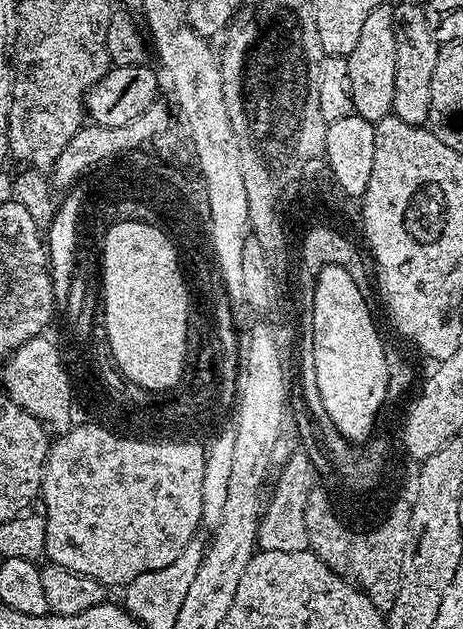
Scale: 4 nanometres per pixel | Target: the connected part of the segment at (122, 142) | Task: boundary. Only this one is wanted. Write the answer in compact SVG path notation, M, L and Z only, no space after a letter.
M156 101L147 109L140 117L136 117L128 125L123 127L100 127L97 125L83 126L82 130L76 133L76 137L72 137L72 141L68 141L68 145L64 149L64 153L60 153L60 157L52 168L52 183L55 188L70 189L79 182L81 175L89 176L97 163L102 163L105 159L114 159L117 155L122 155L125 151L134 151L137 147L146 147L156 133L161 133L172 127L170 121L170 111L162 104L162 101Z

